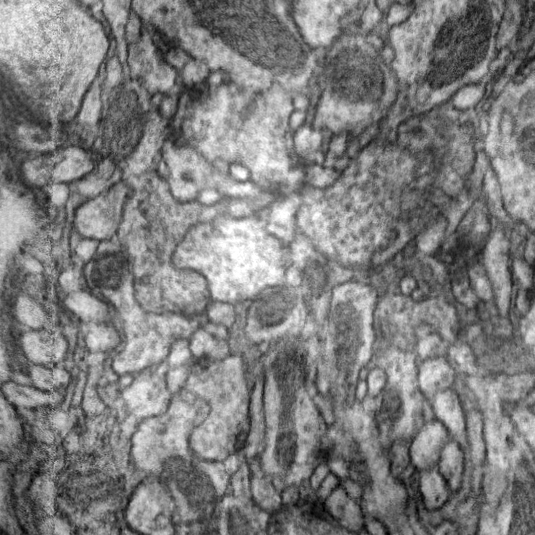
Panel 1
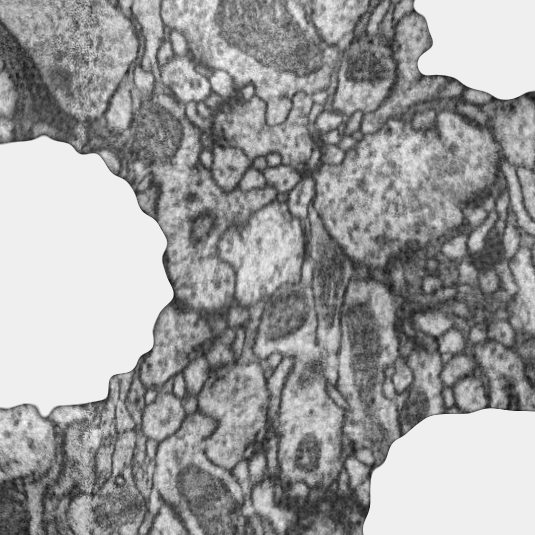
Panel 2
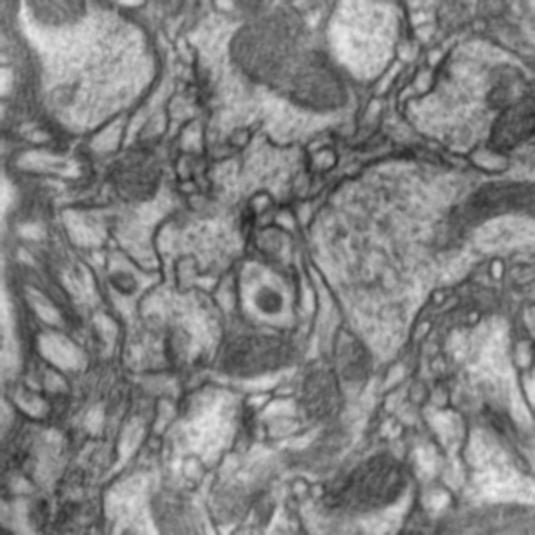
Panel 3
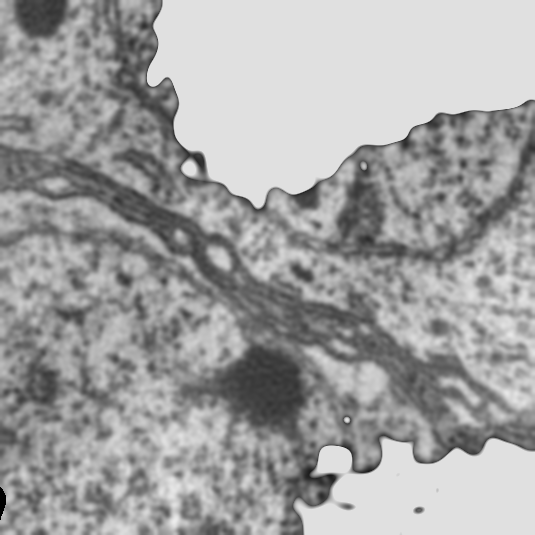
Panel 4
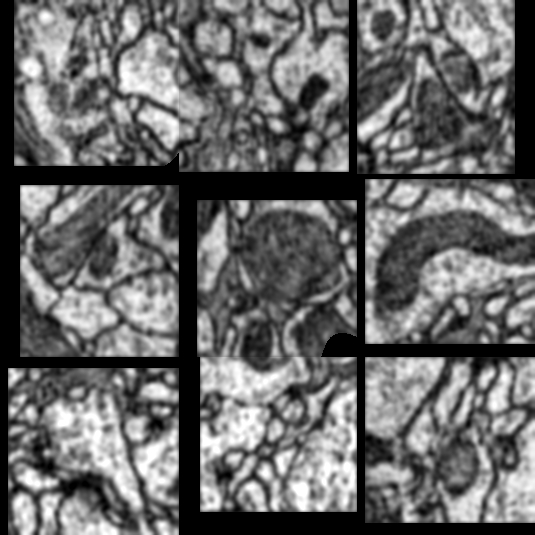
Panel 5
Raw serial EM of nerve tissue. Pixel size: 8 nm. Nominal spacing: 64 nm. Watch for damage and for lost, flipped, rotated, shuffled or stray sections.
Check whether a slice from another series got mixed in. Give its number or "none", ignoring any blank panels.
4

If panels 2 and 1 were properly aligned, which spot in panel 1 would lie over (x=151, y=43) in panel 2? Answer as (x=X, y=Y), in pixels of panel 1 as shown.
(x=121, y=39)

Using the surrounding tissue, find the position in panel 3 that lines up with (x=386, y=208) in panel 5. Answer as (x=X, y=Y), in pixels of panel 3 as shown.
(x=464, y=164)

